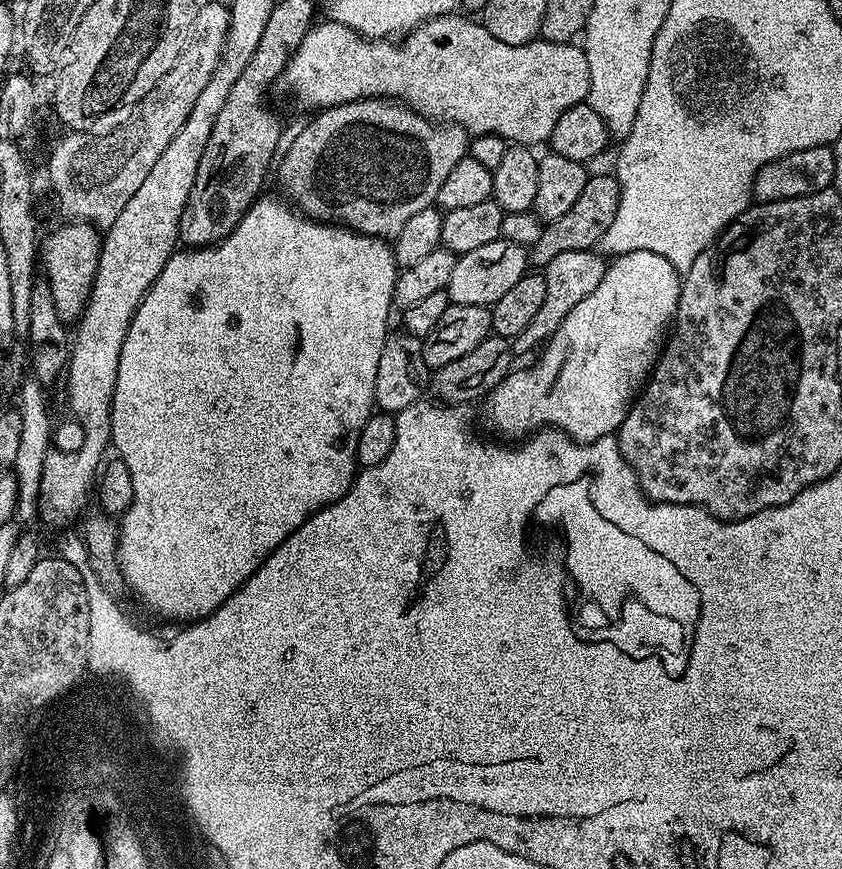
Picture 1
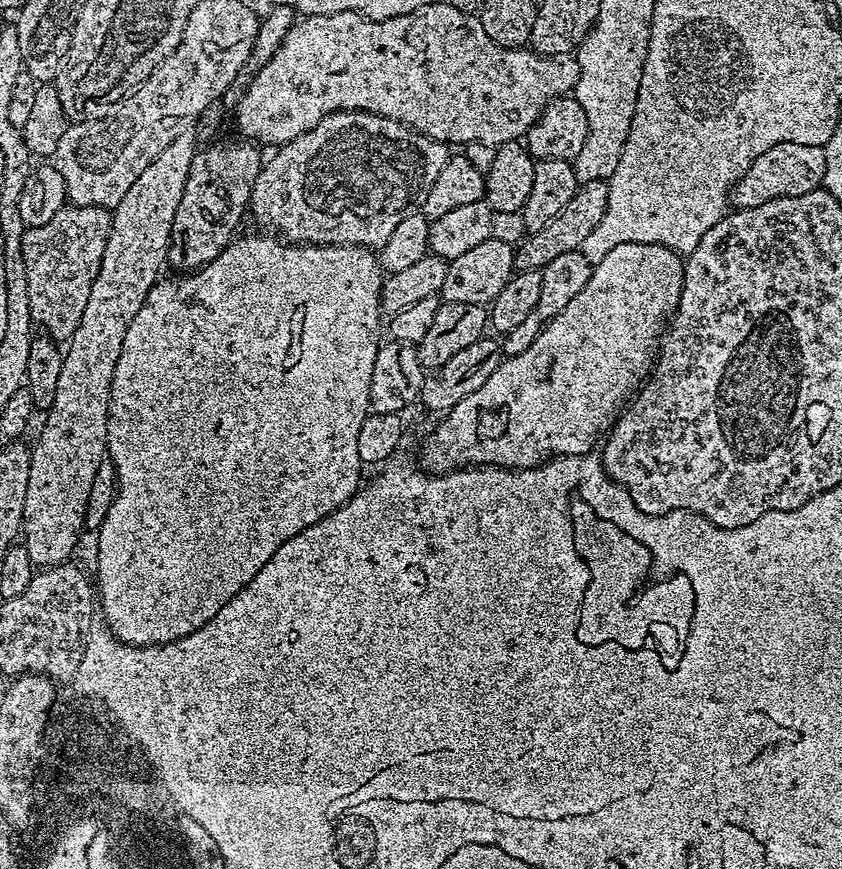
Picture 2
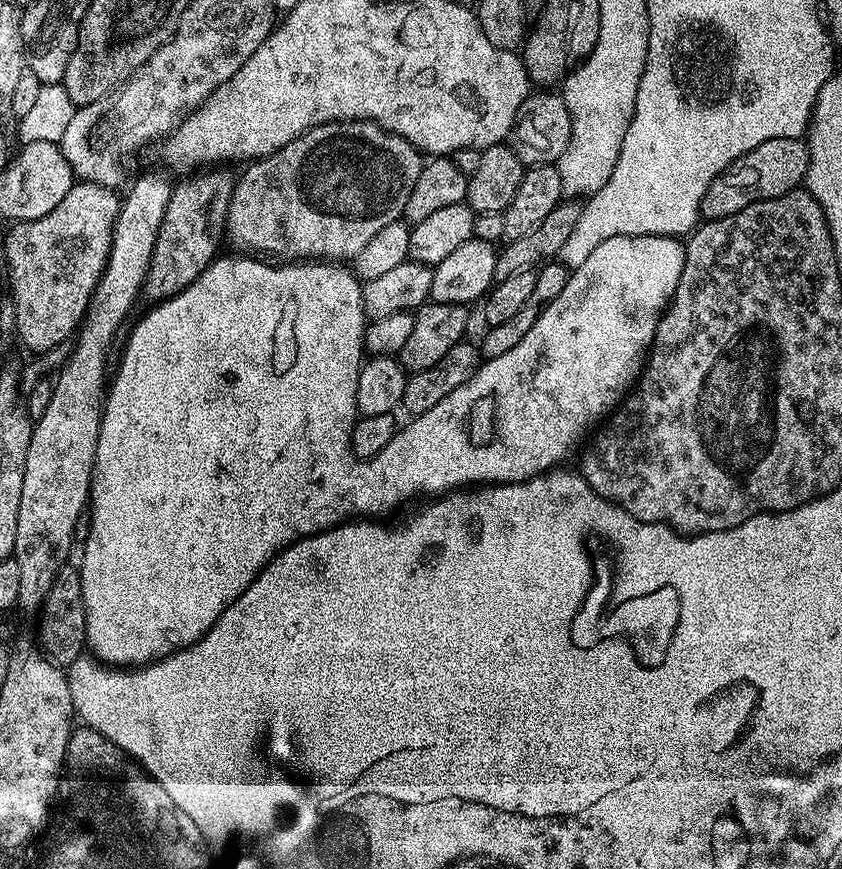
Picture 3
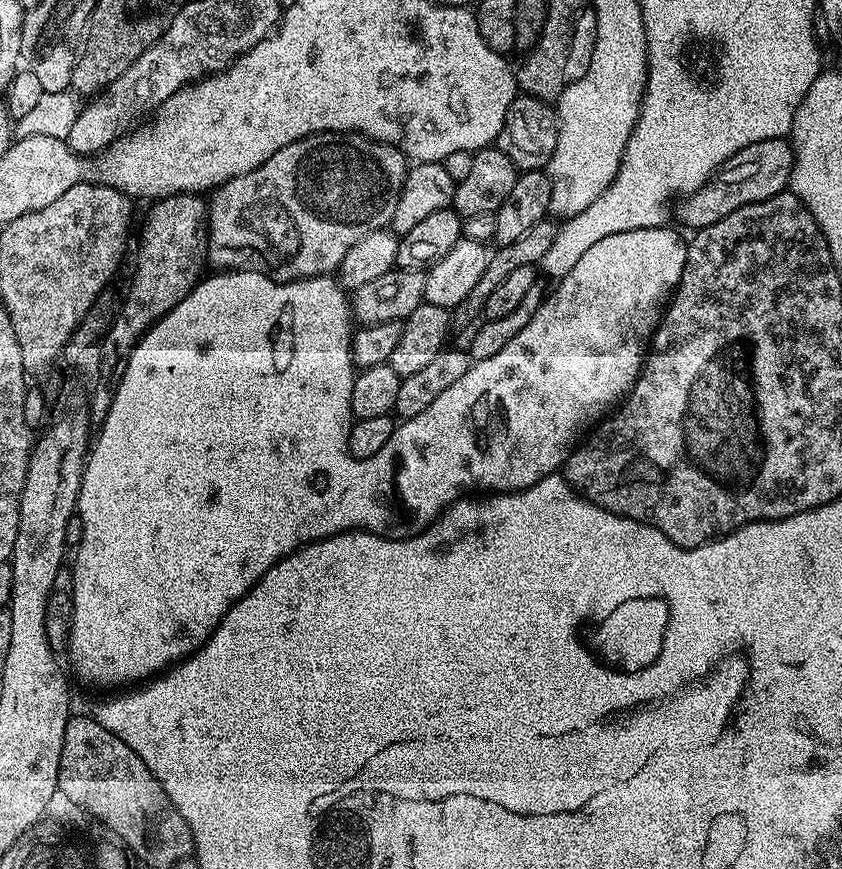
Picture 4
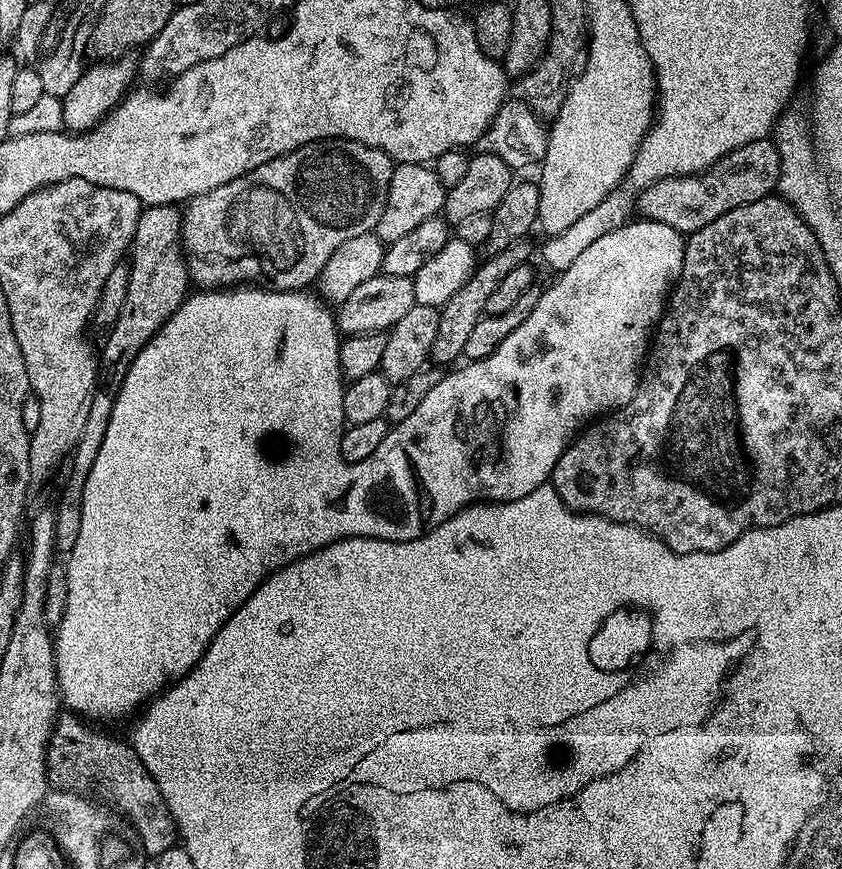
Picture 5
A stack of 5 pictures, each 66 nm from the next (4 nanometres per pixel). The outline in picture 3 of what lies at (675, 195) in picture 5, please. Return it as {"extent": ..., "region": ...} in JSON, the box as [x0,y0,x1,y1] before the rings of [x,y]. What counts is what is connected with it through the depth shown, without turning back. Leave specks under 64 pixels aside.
{"extent":[702,138,808,220],"region":[[[770,138],[741,160],[733,162],[731,168],[710,184],[704,196],[702,212],[708,220],[717,220],[730,214],[738,214],[746,206],[759,200],[769,200],[797,191],[805,183],[808,174],[808,146],[803,139]]]}

